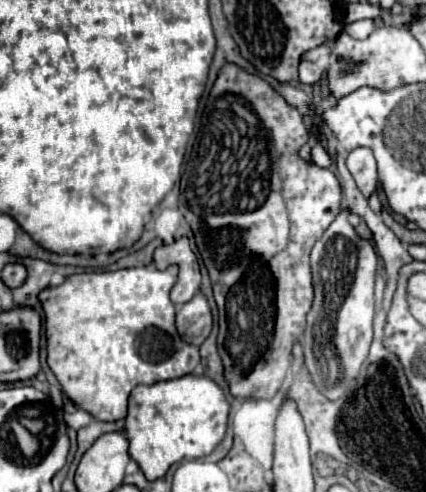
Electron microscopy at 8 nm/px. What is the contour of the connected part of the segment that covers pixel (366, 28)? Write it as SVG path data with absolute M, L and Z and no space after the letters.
M357 20L349 26L345 26L345 30L353 36L353 38L367 38L373 30L377 30L377 22L375 20Z

